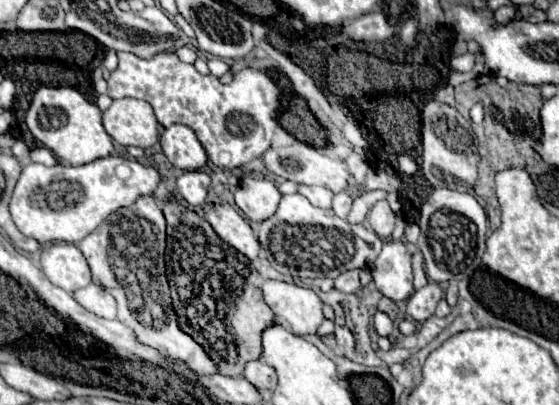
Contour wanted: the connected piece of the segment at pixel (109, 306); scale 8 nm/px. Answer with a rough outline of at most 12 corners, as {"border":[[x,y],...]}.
{"border":[[98,284],[76,290],[74,300],[88,312],[116,318],[114,296]]}

